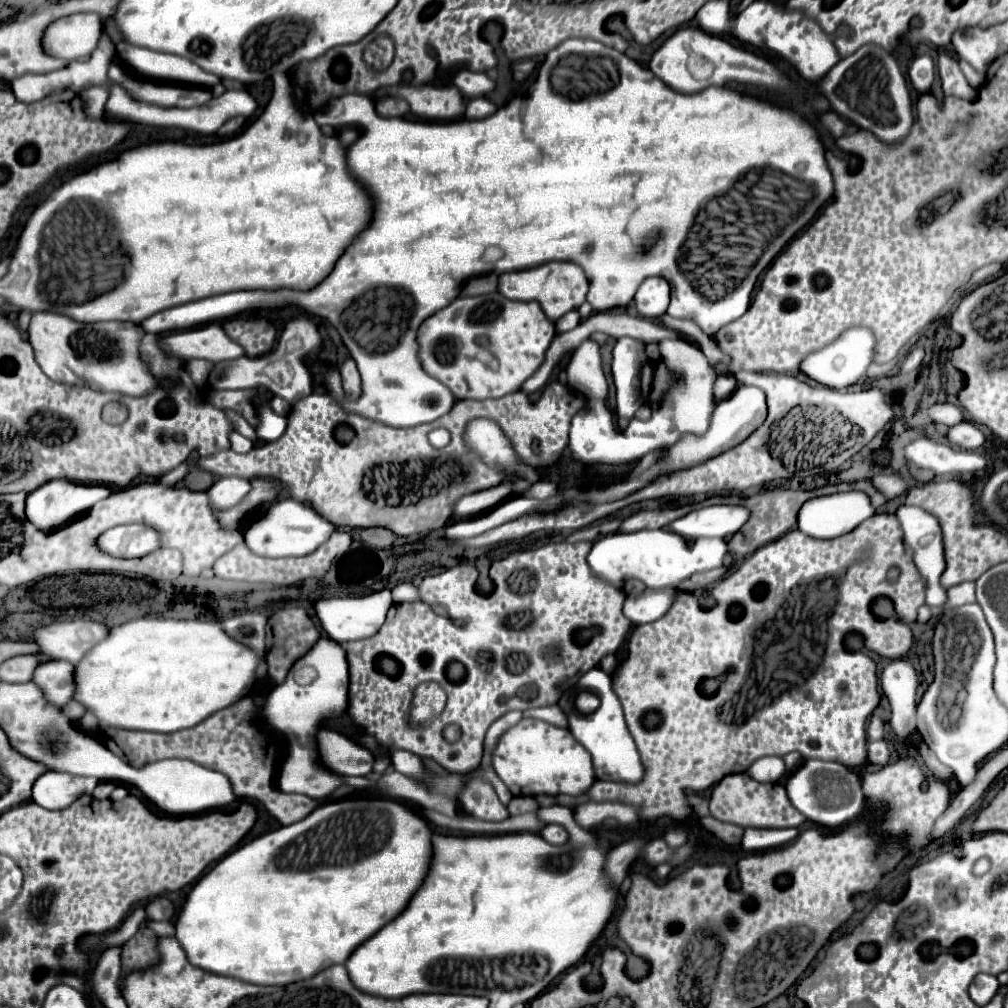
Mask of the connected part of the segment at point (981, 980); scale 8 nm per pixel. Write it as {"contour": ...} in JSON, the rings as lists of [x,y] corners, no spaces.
{"contour":[[[977,974],[969,986],[969,996],[975,1000],[975,1004],[985,1006],[991,1000],[991,996],[997,992],[997,988],[999,988],[999,982],[995,976]]]}

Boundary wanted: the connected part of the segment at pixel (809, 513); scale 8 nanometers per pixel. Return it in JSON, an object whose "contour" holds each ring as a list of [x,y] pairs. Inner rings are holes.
{"contour":[[[839,492],[807,500],[799,512],[799,530],[813,538],[837,538],[875,514],[863,492]]]}

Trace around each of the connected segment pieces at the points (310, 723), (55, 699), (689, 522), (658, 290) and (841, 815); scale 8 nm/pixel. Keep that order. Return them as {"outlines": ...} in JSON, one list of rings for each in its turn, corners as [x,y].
{"outlines":[[[[323,636],[321,640],[317,640],[313,644],[313,648],[301,656],[301,660],[297,660],[285,682],[279,684],[279,686],[273,686],[267,696],[265,696],[265,704],[261,706],[261,716],[265,720],[265,724],[269,728],[273,728],[275,732],[279,732],[285,740],[287,740],[287,750],[289,750],[289,758],[283,760],[281,764],[281,770],[279,770],[279,790],[281,792],[293,792],[293,794],[305,794],[309,798],[331,798],[333,794],[341,792],[341,790],[363,790],[367,786],[371,786],[373,782],[367,780],[367,778],[341,778],[337,780],[335,776],[329,774],[329,770],[321,768],[317,764],[317,758],[319,758],[319,752],[317,752],[317,740],[315,740],[315,734],[317,734],[317,728],[321,726],[323,720],[329,720],[329,718],[337,718],[341,714],[345,714],[345,704],[347,704],[347,686],[349,686],[349,674],[347,674],[347,660],[345,660],[345,652],[343,648],[339,646],[339,642],[335,640],[329,640],[327,636]]],[[[63,660],[41,662],[35,668],[31,682],[39,686],[49,704],[61,708],[73,696],[73,664]]],[[[707,506],[671,522],[671,532],[685,540],[697,538],[729,538],[749,518],[749,510],[743,506]]],[[[645,278],[635,292],[635,308],[643,318],[657,318],[669,306],[669,284],[665,278]]],[[[805,760],[785,784],[791,804],[805,814],[813,824],[823,828],[843,828],[845,824],[857,820],[863,812],[863,790],[861,778],[847,766],[823,760]]]]}

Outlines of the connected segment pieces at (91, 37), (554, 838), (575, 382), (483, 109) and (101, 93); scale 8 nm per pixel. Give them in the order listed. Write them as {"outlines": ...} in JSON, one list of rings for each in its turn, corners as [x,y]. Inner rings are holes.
{"outlines":[[[[91,12],[71,14],[53,20],[45,32],[41,46],[43,50],[59,60],[73,62],[75,54],[93,52],[101,36],[101,16]]],[[[547,824],[543,830],[541,830],[541,836],[549,842],[549,844],[555,844],[555,846],[561,846],[569,840],[569,832],[559,826],[559,824]]],[[[591,338],[581,342],[581,346],[573,352],[573,358],[567,366],[569,386],[593,398],[607,398],[607,382],[601,370],[599,344]]],[[[473,98],[467,100],[467,110],[465,110],[465,118],[487,118],[493,112],[497,112],[497,106],[487,100],[487,98]]],[[[99,86],[87,88],[81,92],[81,98],[89,118],[97,119],[104,116],[103,106],[107,102],[107,88],[99,88]]]]}

